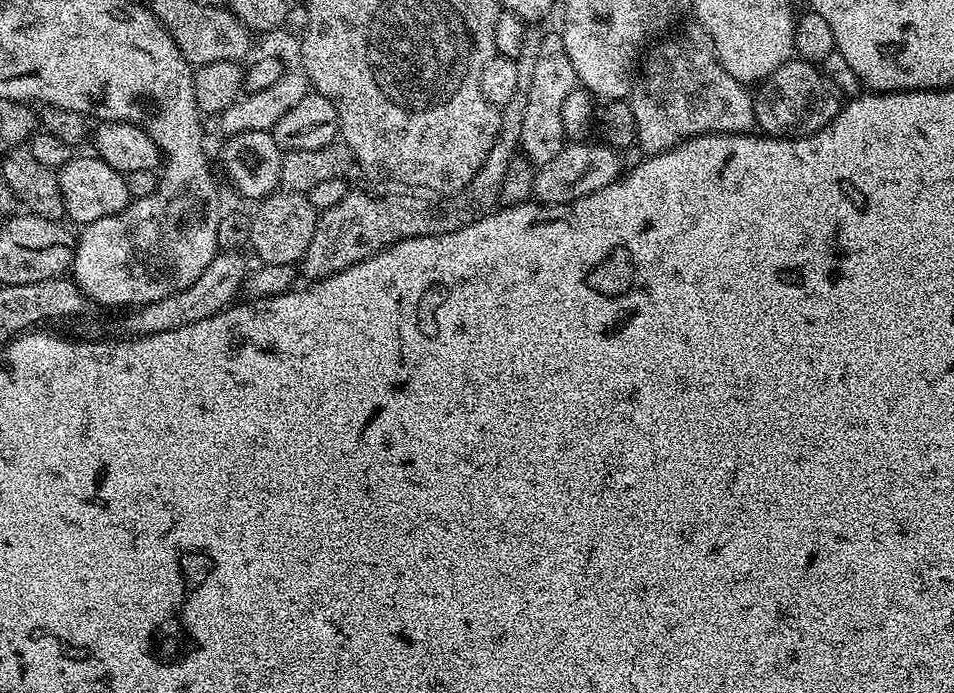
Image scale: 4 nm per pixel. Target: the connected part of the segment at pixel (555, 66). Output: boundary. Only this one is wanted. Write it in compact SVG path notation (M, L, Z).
M549 31L542 38L542 51L534 62L534 78L530 78L530 86L526 90L526 118L522 121L520 148L533 165L549 164L566 147L562 130L562 102L566 102L566 94L573 92L577 86L574 66L570 62L570 54L566 54L563 35L559 31Z

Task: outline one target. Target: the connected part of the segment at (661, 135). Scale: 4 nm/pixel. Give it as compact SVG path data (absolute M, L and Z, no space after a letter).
M693 26L677 36L671 36L664 38L669 40L661 39L647 49L642 60L642 71L635 77L632 85L630 103L634 110L638 148L644 154L659 154L668 152L694 136L751 133L756 123L753 97L745 85L739 84L734 78L730 78L730 74L726 74L706 29Z

